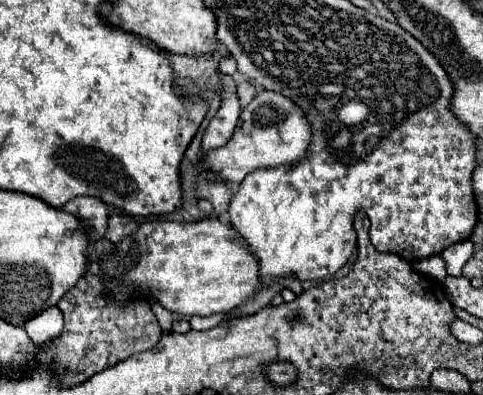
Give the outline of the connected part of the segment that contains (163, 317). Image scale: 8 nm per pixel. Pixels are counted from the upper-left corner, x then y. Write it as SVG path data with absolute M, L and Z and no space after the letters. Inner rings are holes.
M156 300L151 303L152 311L154 312L160 327L163 330L171 331L173 316L170 311L164 309Z

